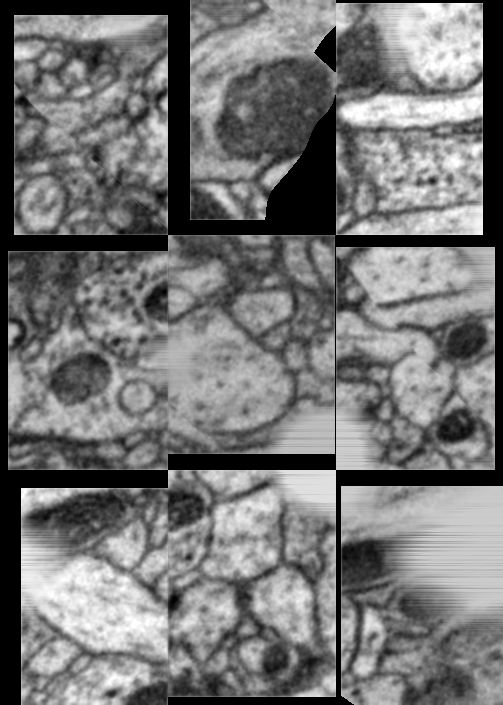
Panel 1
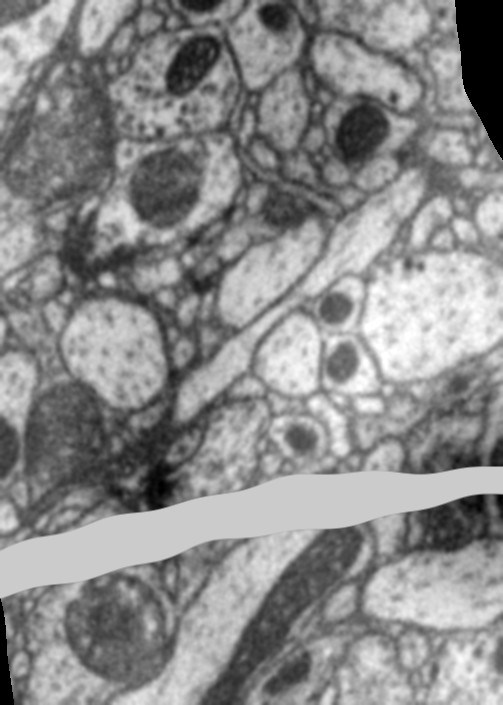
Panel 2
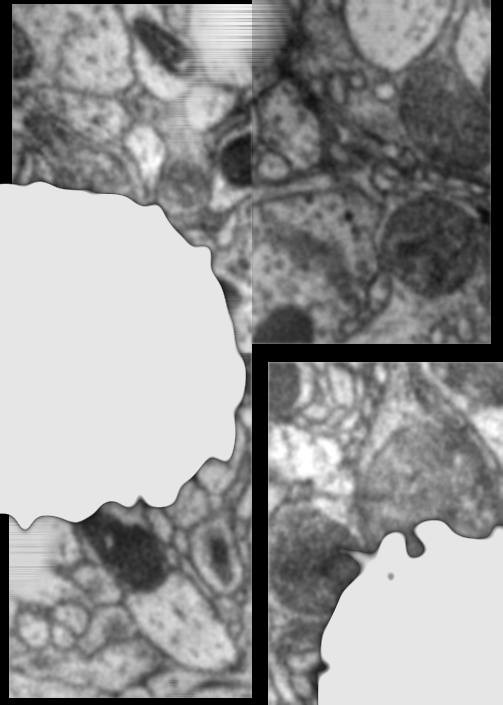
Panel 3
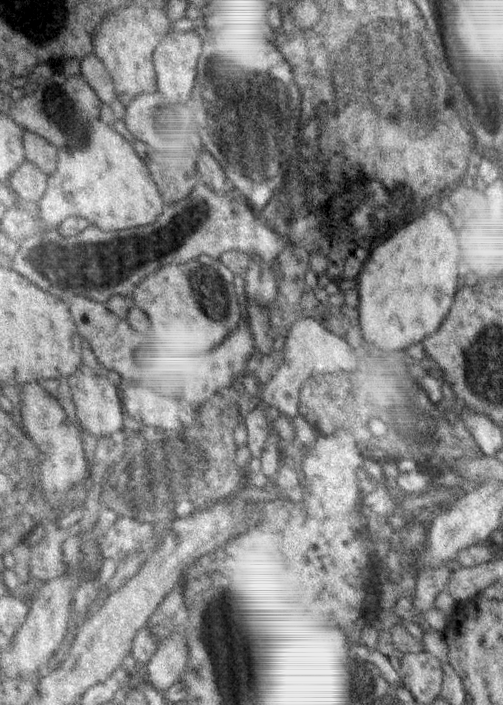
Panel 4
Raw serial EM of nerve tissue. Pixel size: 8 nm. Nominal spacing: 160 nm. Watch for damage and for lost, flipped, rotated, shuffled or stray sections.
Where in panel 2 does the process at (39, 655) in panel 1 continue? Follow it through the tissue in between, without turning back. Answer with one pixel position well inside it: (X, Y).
(414, 647)

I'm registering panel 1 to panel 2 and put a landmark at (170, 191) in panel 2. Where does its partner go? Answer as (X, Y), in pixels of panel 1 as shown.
(91, 386)

